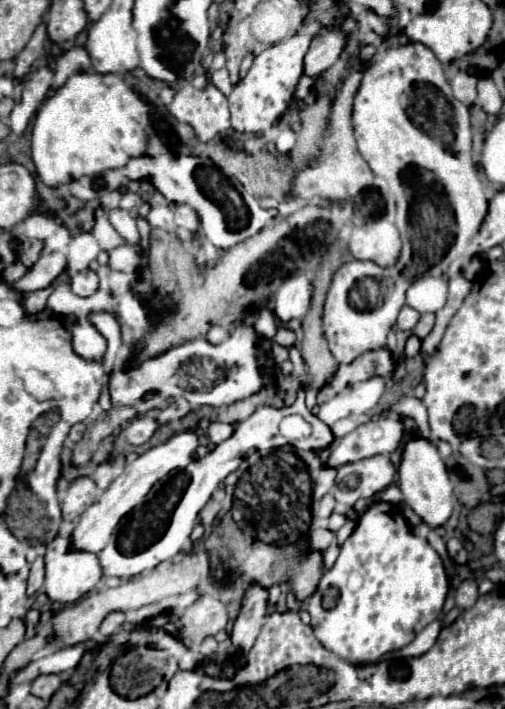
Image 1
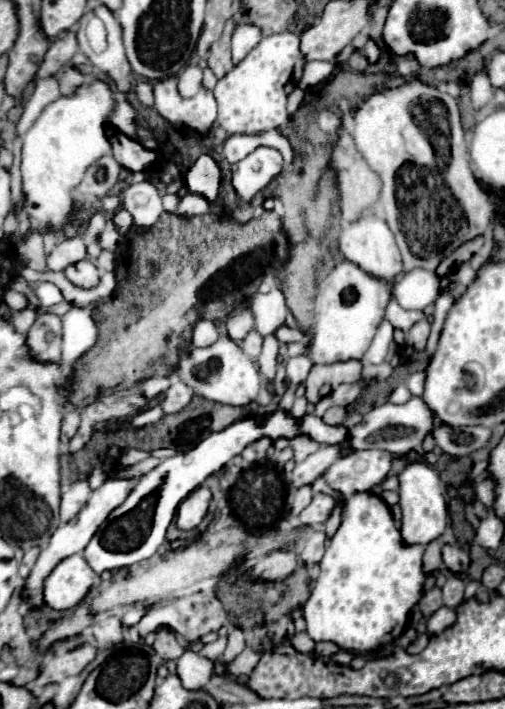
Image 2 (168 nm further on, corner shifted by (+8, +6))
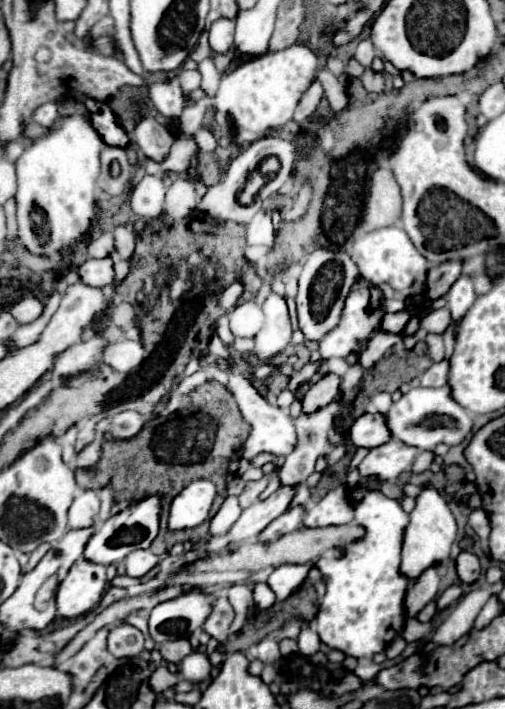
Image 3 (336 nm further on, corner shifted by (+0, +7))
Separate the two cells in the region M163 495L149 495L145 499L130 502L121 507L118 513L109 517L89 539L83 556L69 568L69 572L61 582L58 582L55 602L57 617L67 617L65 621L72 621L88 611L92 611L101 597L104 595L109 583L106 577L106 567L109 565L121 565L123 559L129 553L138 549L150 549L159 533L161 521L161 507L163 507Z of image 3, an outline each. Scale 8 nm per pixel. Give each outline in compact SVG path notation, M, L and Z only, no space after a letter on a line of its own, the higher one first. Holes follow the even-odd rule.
M156 494L149 495L140 501L134 500L121 507L116 515L109 517L104 525L90 537L83 552L84 558L106 567L119 566L129 553L138 549L150 549L151 543L155 541L159 533L163 501L163 495Z
M81 556L69 568L66 577L58 582L54 600L57 617L63 615L68 622L92 611L109 585L107 580L106 566Z

